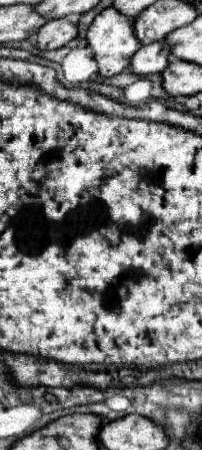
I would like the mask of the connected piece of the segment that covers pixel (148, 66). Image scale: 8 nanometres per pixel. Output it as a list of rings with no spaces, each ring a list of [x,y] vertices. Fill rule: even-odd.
[[[156,41],[152,45],[142,45],[130,63],[130,71],[134,71],[140,77],[162,73],[168,67],[168,59],[170,59],[168,43]]]

